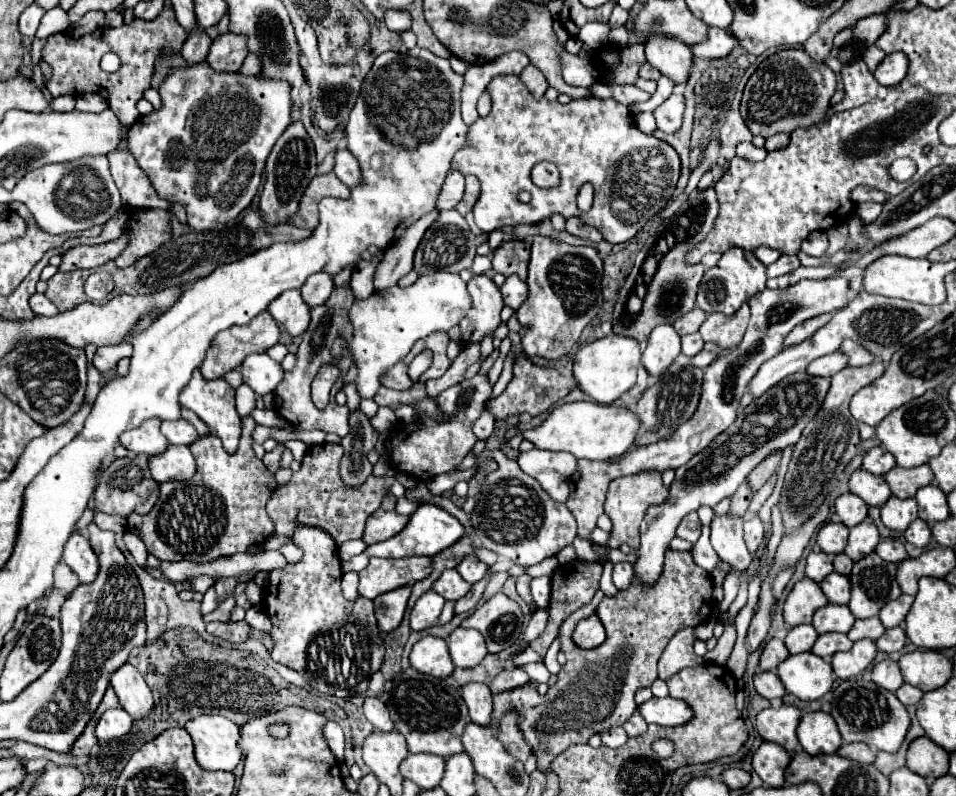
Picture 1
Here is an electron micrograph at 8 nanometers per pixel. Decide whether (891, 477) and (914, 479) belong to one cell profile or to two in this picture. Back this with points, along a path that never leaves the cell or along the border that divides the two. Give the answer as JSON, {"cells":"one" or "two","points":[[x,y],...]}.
{"cells":"one","points":[[903,478]]}

